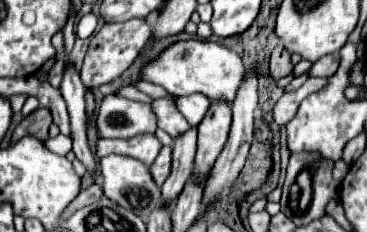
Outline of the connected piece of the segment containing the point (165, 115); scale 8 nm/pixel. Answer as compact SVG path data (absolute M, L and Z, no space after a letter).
M156 99L152 107L158 117L158 127L164 129L172 139L190 129L190 125L186 123L186 119L182 119L182 113L176 109L176 103L172 99Z

